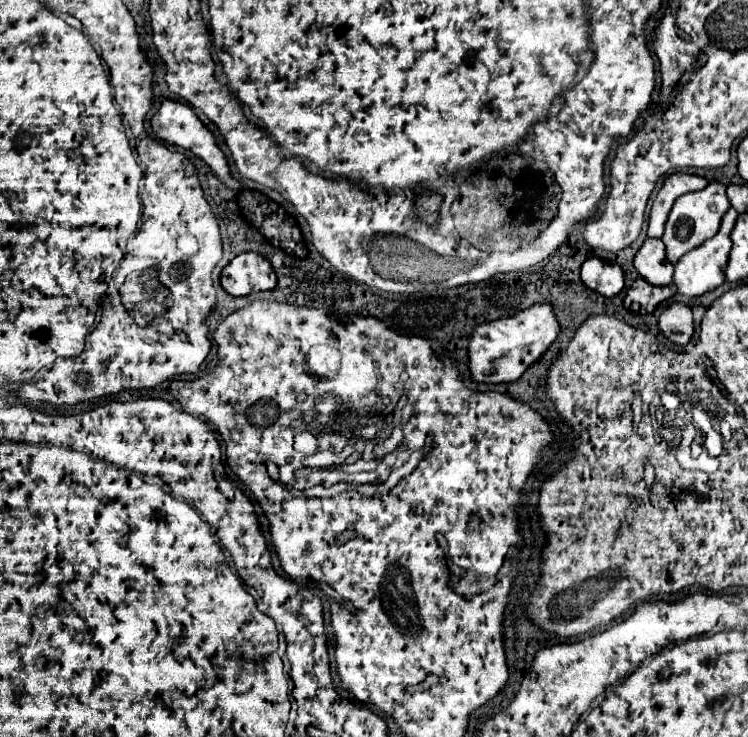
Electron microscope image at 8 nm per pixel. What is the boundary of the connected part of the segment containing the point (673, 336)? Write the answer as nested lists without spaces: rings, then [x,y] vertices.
[[[684,302],[668,304],[658,318],[658,328],[670,342],[678,346],[688,344],[690,336],[694,334],[692,310]]]

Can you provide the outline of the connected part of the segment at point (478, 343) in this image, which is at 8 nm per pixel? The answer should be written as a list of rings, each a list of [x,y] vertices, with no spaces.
[[[536,304],[530,310],[518,312],[516,316],[494,320],[492,324],[480,324],[474,328],[468,342],[468,360],[470,360],[470,378],[472,382],[500,384],[518,380],[524,370],[536,362],[542,352],[556,340],[560,334],[558,320],[550,304]]]

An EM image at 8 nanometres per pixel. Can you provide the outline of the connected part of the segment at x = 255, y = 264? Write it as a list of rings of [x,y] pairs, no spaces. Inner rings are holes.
[[[244,252],[222,270],[220,282],[228,294],[248,296],[252,292],[272,290],[276,286],[276,274],[268,258],[256,252]]]

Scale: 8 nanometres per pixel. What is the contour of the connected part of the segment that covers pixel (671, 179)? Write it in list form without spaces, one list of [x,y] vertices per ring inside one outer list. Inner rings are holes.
[[[684,172],[670,174],[664,180],[664,186],[660,188],[660,192],[652,204],[650,222],[648,222],[648,238],[660,238],[664,234],[664,224],[666,224],[668,212],[678,196],[682,196],[686,192],[702,190],[706,184],[708,182],[696,174],[684,174]]]

